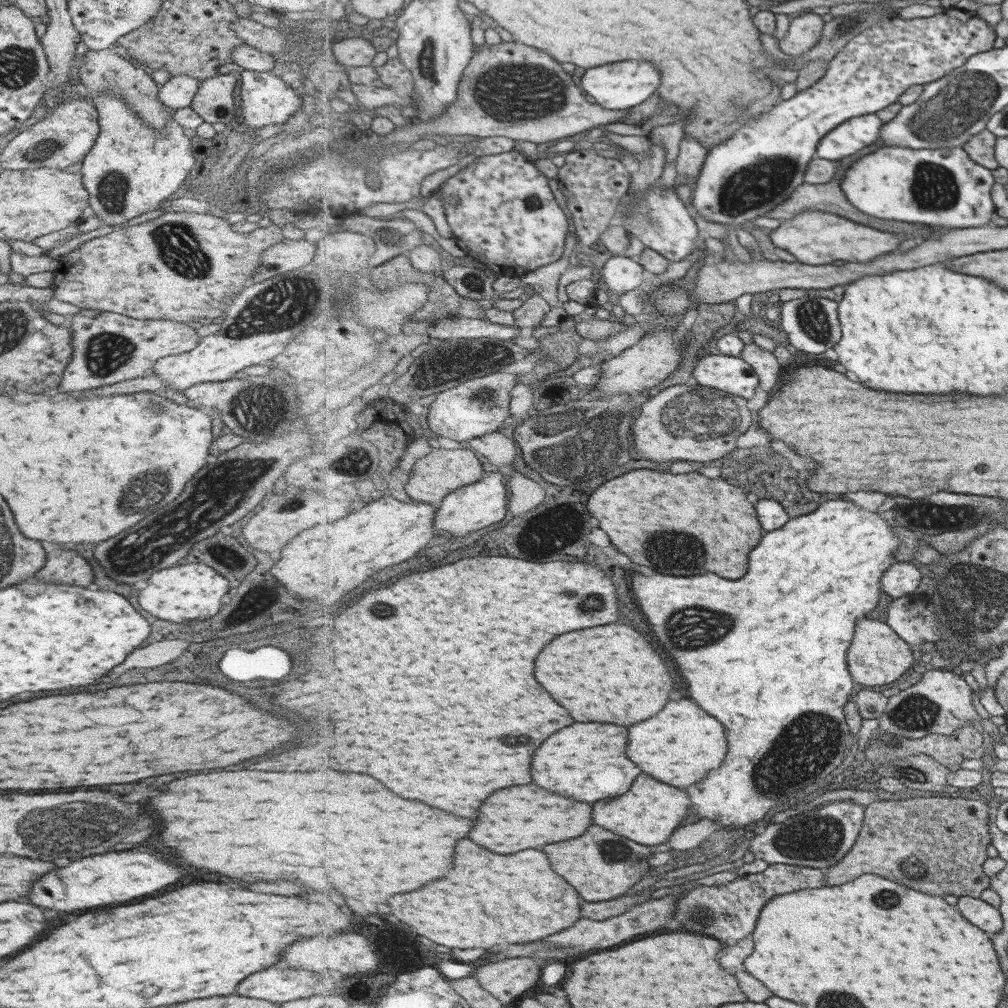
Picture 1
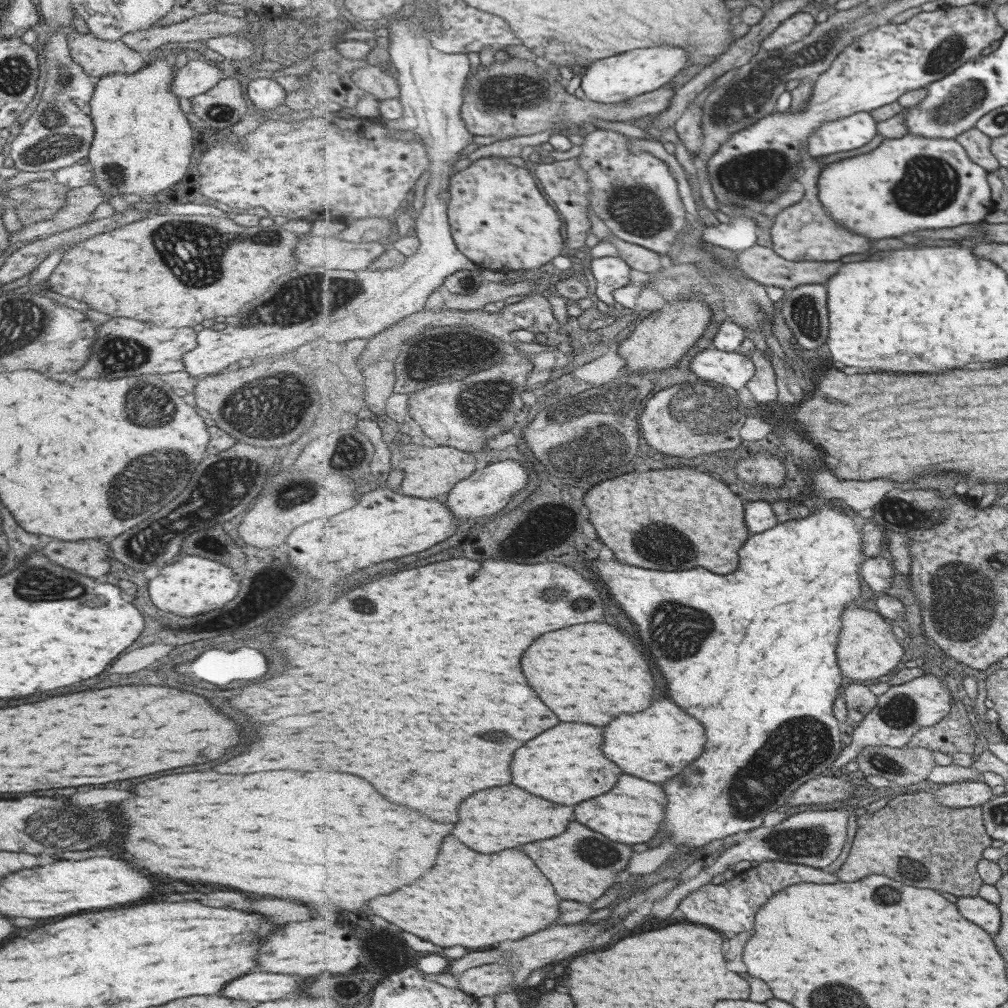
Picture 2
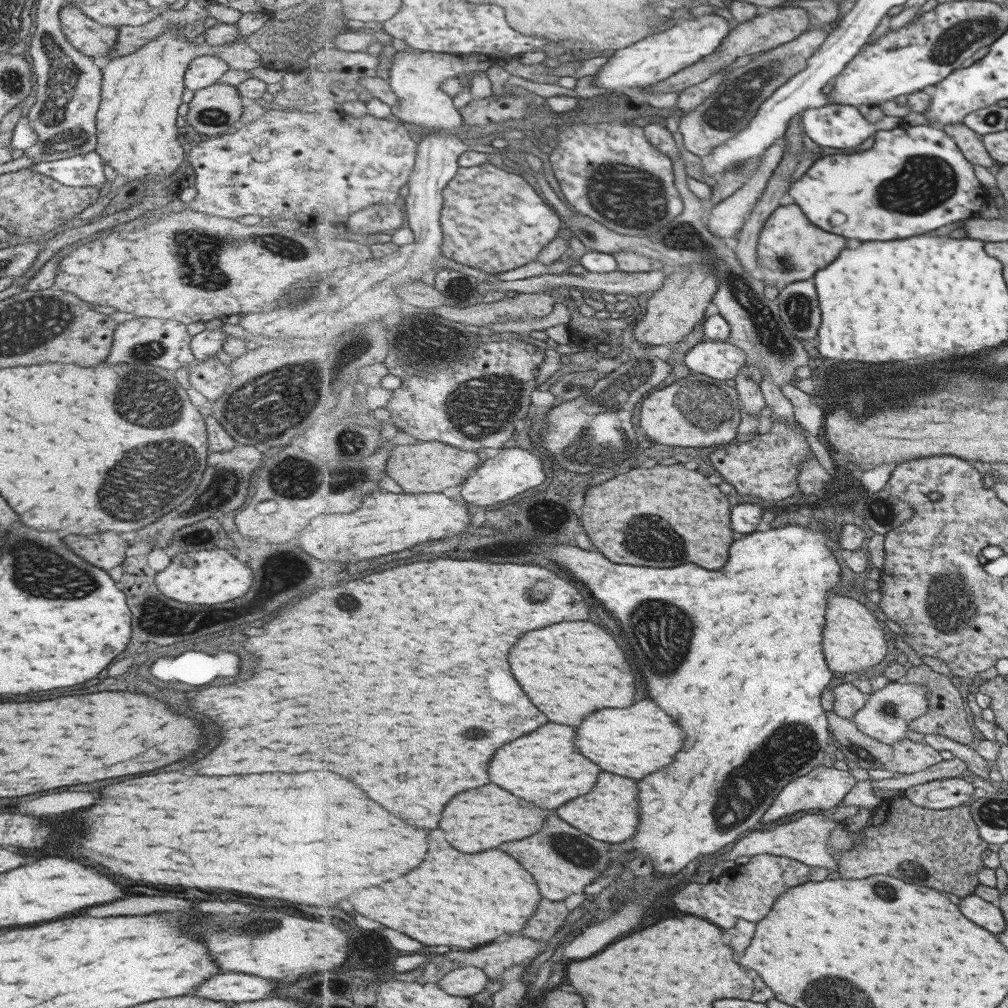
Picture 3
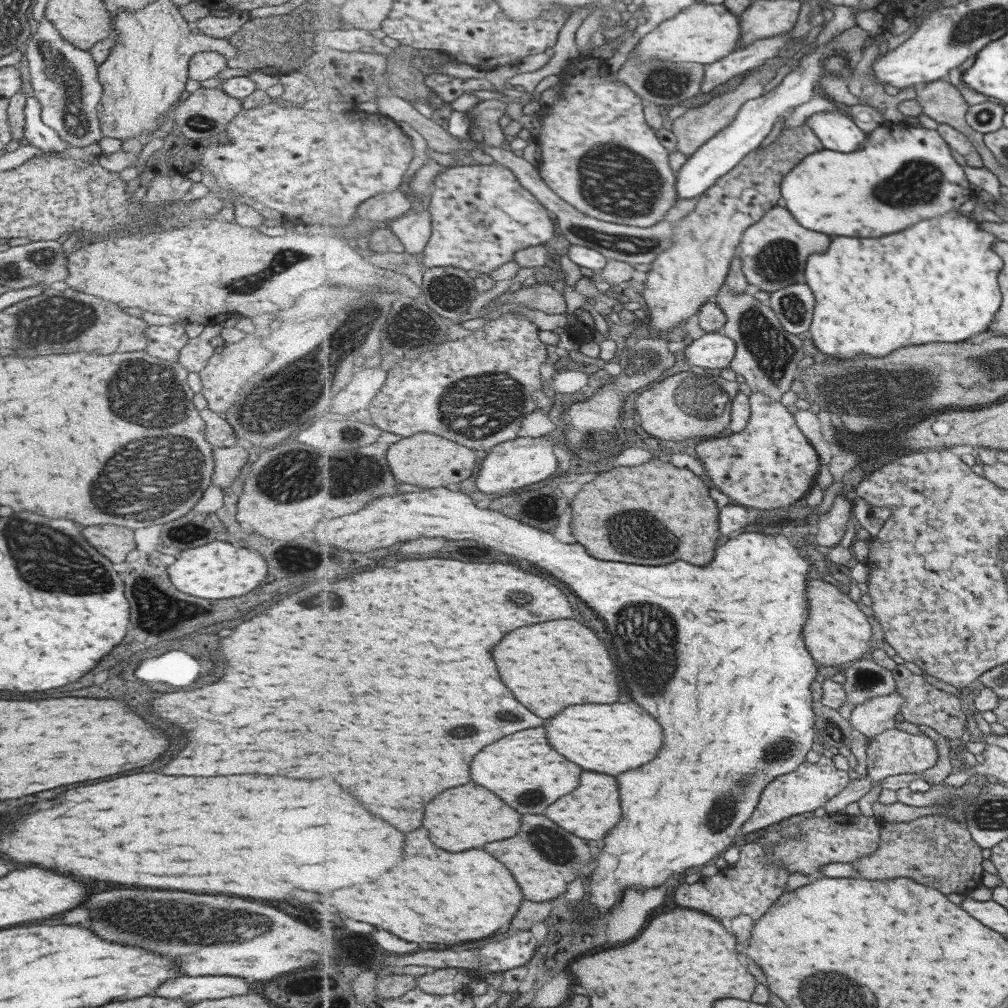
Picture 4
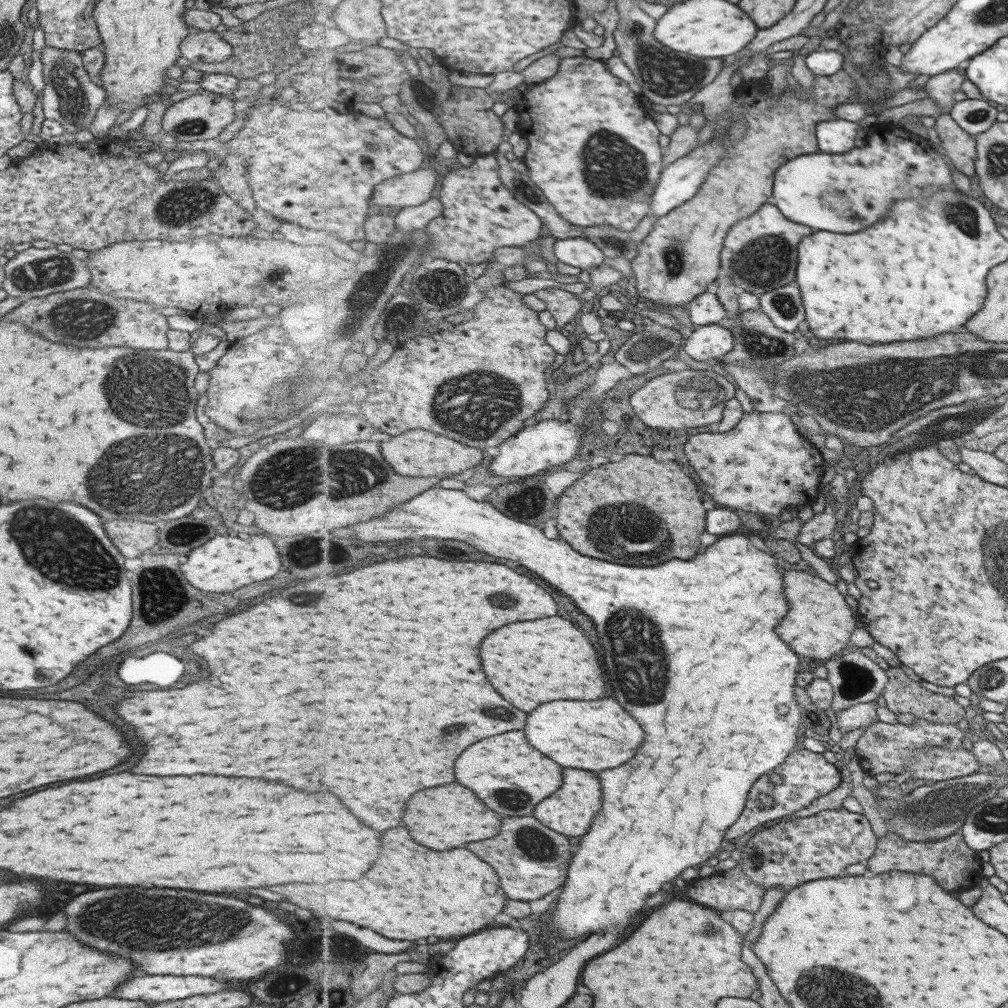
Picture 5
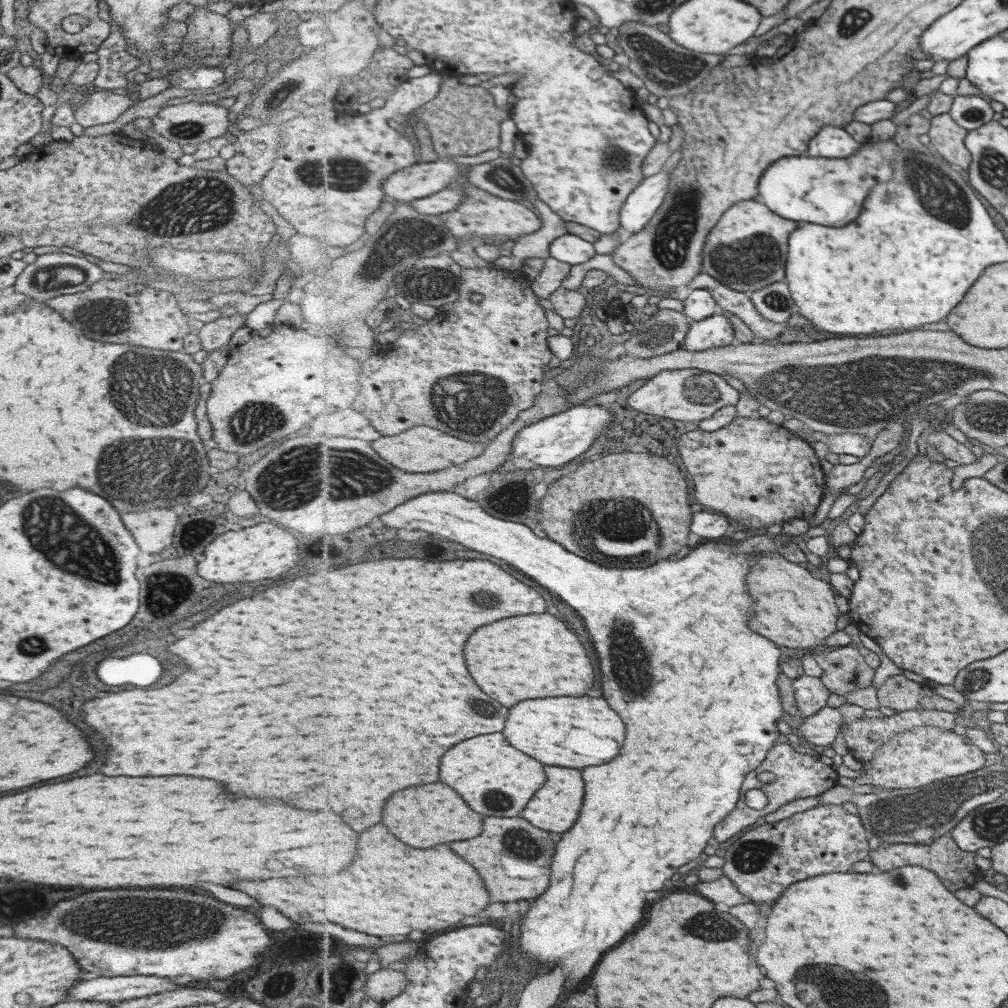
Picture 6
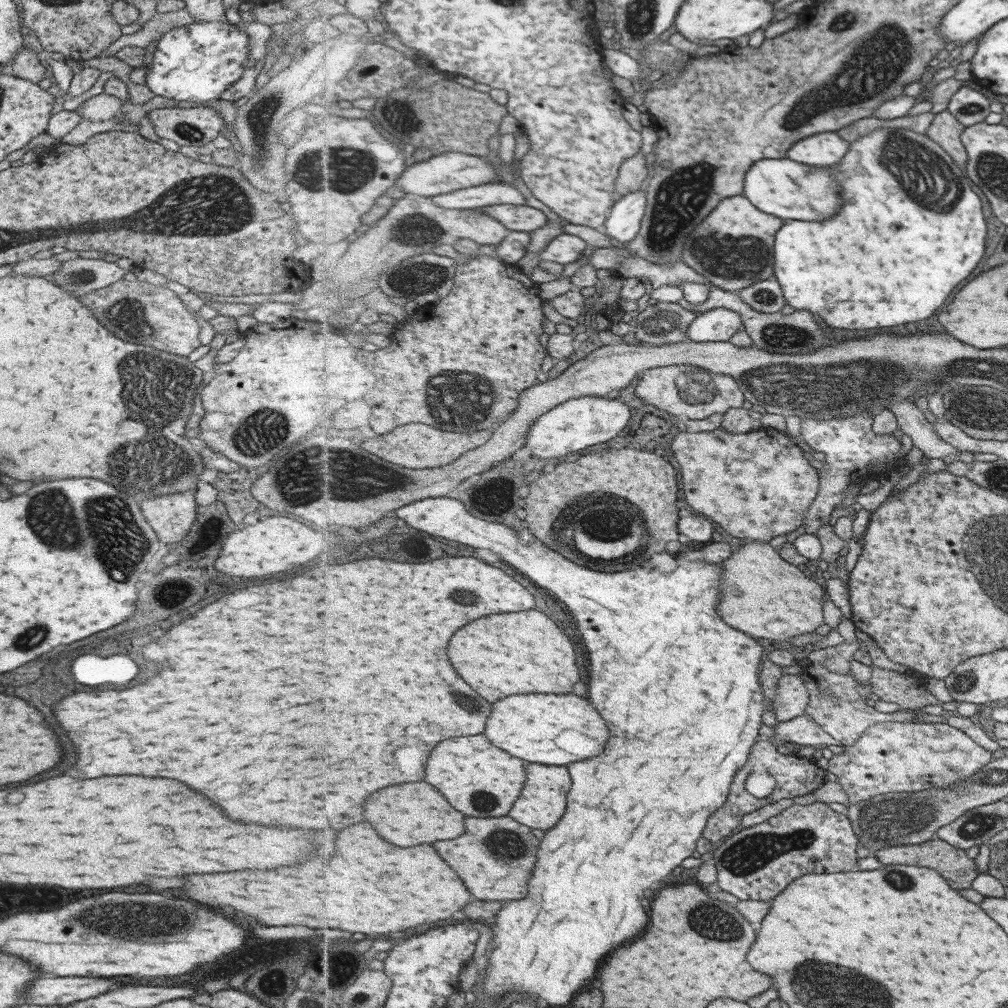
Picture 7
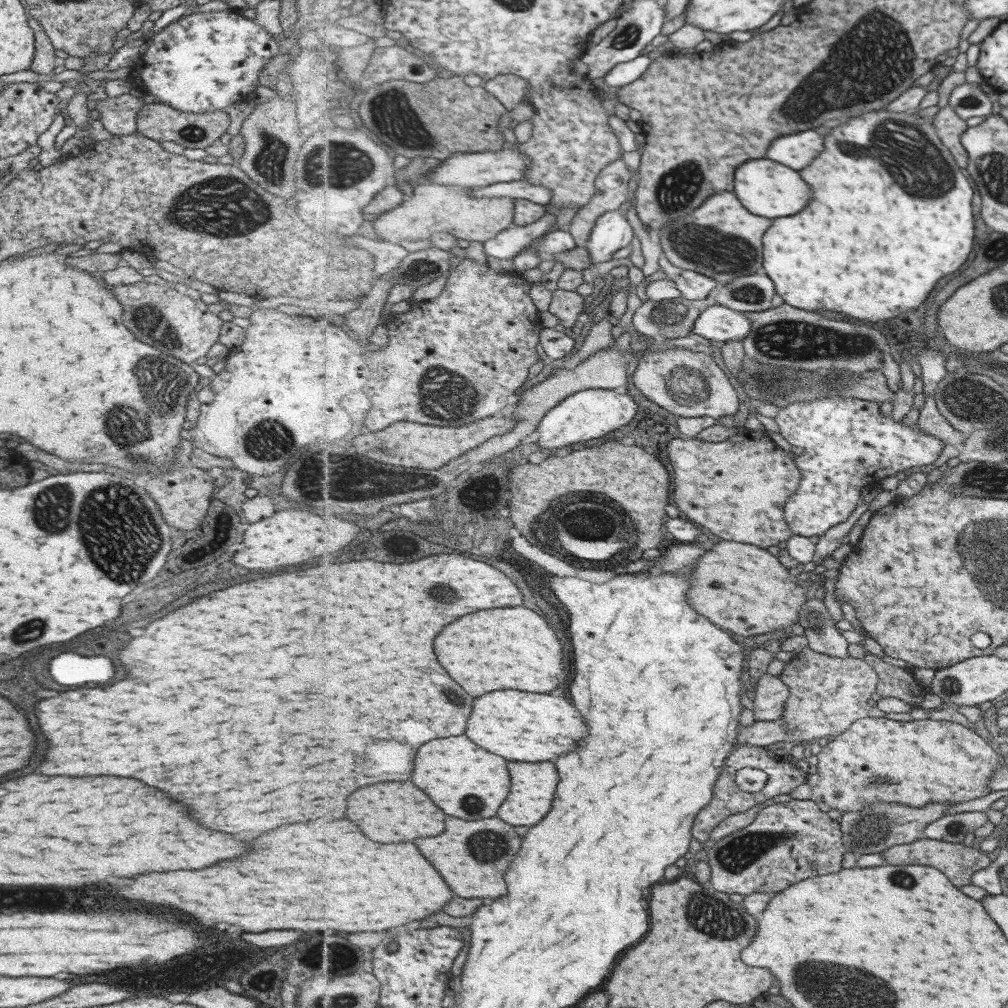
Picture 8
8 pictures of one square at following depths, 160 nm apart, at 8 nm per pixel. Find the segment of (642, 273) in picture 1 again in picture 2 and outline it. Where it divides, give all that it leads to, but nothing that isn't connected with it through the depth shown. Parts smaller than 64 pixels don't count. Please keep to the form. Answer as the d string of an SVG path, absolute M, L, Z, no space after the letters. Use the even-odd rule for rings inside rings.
M607 256L593 259L592 271L599 286L597 296L607 304L614 304L613 290L629 285L633 269L621 257Z

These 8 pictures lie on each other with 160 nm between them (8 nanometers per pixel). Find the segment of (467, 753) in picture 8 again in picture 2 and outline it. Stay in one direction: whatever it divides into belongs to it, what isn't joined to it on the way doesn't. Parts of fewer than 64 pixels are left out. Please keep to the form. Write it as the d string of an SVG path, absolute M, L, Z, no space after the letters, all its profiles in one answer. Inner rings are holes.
M559 724L557 728L543 732L537 740L531 740L517 752L517 760L513 760L513 784L541 798L549 796L549 800L569 806L613 790L623 770L605 756L603 734L605 728L591 724Z

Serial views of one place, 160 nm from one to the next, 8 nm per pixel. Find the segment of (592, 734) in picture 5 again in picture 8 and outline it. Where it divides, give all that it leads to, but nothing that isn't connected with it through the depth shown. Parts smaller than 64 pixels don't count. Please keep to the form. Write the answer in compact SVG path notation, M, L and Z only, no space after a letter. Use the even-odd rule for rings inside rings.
M501 690L477 698L477 712L473 712L473 720L469 720L467 736L507 760L547 762L577 750L577 742L589 736L589 732L589 724L573 706L571 698Z

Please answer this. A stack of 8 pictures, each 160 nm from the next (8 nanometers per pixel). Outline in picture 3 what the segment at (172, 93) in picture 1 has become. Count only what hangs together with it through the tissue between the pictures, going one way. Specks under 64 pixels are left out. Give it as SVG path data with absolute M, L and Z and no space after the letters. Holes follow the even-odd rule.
M203 55L190 60L182 81L187 90L195 91L217 83L228 64L215 55Z

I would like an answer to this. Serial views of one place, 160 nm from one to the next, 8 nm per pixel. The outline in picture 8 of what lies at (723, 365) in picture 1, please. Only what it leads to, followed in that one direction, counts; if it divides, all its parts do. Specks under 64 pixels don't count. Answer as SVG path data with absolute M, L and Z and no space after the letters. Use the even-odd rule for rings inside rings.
M717 303L707 307L695 321L695 334L722 344L745 341L752 331L753 321L746 312L738 311Z

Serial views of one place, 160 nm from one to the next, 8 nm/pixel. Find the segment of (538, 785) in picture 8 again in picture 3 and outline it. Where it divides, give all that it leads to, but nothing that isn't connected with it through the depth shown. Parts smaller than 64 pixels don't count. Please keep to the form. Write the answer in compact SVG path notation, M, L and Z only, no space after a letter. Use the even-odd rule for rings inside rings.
M603 772L601 784L597 784L597 788L589 792L589 796L579 796L577 800L571 800L569 804L561 806L559 816L597 840L611 842L611 844L631 840L637 834L637 828L641 824L639 782L625 778L625 776L615 776L611 772Z

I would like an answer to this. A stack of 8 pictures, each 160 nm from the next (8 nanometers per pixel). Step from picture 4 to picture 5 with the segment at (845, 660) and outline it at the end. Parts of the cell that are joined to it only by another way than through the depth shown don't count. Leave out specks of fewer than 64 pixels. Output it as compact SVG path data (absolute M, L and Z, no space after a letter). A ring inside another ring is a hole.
M787 570L784 581L789 588L789 604L793 604L793 612L789 612L789 620L781 624L781 636L793 644L793 650L801 656L826 661L850 651L851 634L857 630L858 618L852 601L843 596L835 584L829 584L817 574Z

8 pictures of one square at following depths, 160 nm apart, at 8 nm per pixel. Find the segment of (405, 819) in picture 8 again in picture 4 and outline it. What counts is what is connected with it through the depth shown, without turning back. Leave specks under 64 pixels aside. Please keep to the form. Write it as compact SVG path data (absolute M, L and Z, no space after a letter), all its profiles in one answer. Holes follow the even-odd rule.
M467 784L461 788L451 788L443 792L429 804L429 816L425 816L425 828L433 832L437 846L449 852L465 852L471 848L481 848L489 842L513 838L523 826L523 816L515 808L509 808L495 792L479 784Z

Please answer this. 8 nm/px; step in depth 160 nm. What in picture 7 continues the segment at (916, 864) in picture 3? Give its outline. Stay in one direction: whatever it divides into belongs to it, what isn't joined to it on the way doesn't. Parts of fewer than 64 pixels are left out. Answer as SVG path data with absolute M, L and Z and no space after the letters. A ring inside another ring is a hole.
M934 837L923 844L914 845L894 845L885 847L875 851L875 856L883 862L883 864L917 864L917 866L927 866L927 868L937 868L937 872L941 872L949 884L953 884L953 888L957 890L965 890L972 888L974 880L980 875L977 864L973 858L967 856L965 850L957 848L949 844L946 840Z

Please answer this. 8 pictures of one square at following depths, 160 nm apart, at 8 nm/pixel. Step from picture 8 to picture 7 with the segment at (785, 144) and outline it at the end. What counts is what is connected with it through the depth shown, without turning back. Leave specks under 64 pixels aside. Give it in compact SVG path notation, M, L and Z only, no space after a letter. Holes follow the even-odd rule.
M839 131L823 132L799 140L788 151L788 157L808 165L833 167L847 156L851 145Z

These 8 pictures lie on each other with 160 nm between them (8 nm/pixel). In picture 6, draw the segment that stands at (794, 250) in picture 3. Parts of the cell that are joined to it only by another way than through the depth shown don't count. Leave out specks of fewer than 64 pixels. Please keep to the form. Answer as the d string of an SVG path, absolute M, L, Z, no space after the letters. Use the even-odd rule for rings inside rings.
M743 200L729 208L720 222L721 228L717 228L717 232L705 242L703 272L729 288L748 294L786 281L789 236L799 228L795 220L778 216L766 204L756 200Z

